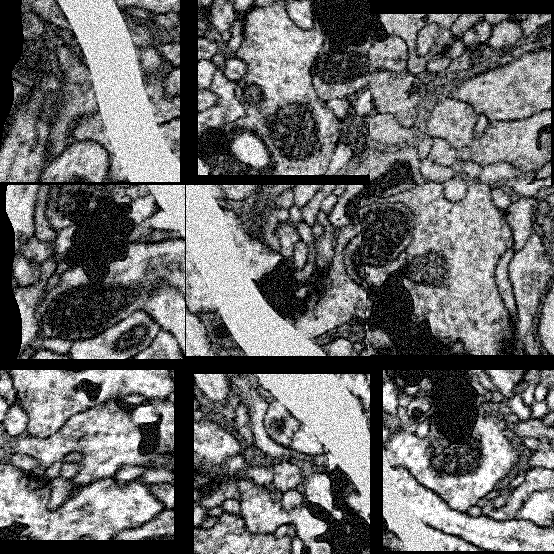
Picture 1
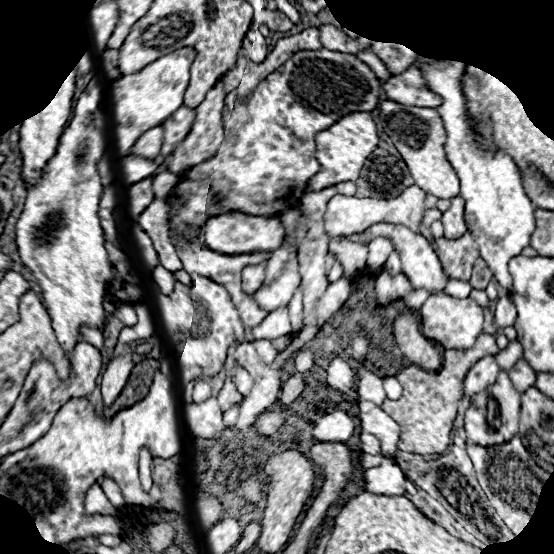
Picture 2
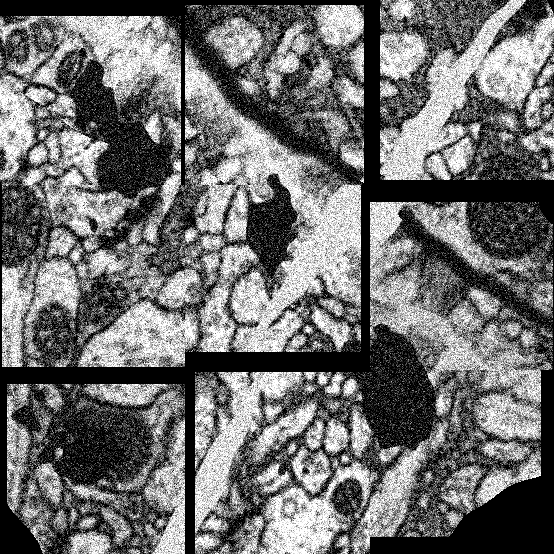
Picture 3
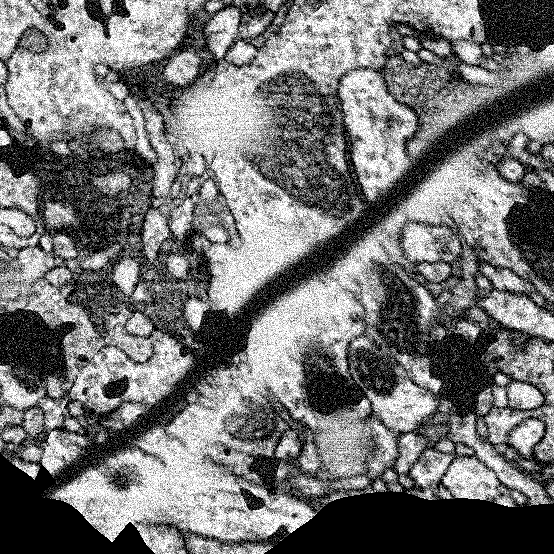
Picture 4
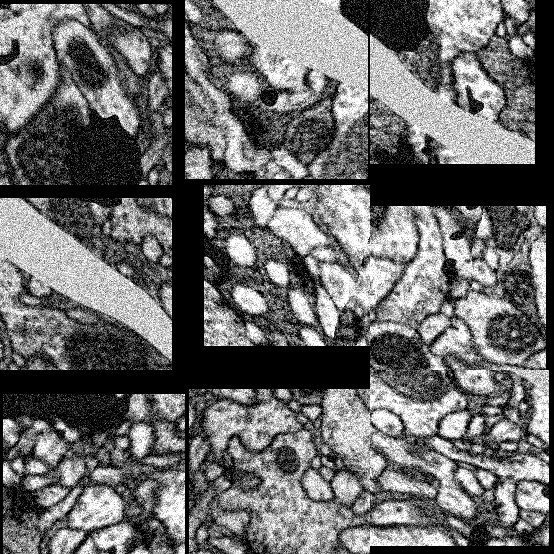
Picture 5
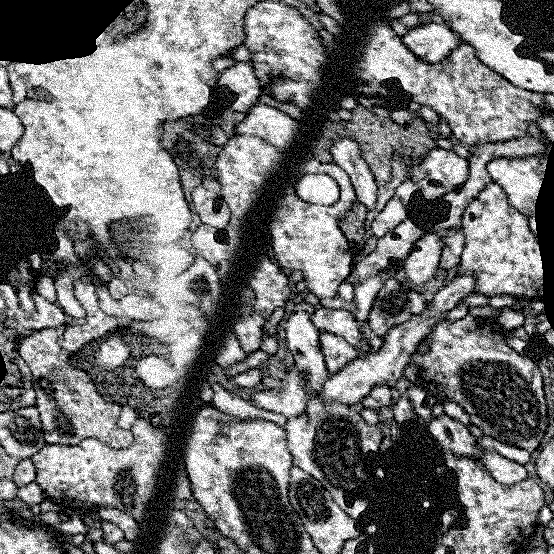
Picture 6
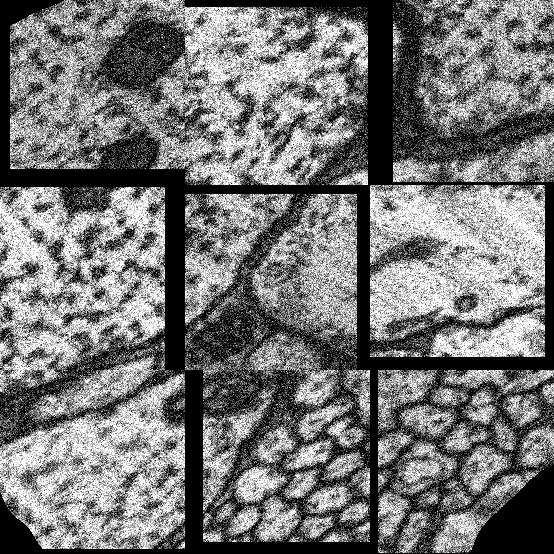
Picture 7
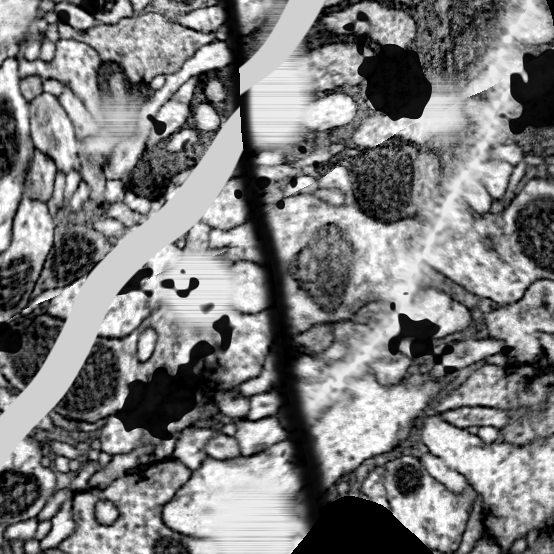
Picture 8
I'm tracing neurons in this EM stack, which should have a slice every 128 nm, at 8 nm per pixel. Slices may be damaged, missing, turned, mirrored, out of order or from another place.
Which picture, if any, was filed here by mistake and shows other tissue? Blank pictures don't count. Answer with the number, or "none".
7

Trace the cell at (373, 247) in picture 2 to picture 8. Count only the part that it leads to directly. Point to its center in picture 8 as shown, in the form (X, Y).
(114, 191)

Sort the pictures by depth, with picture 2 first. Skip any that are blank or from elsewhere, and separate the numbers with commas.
2, 8, 3, 5, 4, 6, 1

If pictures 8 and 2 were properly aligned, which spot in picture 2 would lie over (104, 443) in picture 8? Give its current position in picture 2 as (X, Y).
(264, 38)

